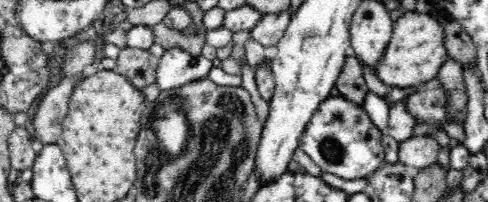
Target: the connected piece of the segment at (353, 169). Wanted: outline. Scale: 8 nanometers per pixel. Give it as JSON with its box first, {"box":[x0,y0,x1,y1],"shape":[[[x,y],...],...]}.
{"box":[298,95,386,180],"shape":[[[330,95],[311,116],[298,148],[306,152],[322,172],[330,172],[345,180],[355,180],[367,178],[386,162],[381,136],[381,131],[373,125],[363,107],[341,95]]]}

